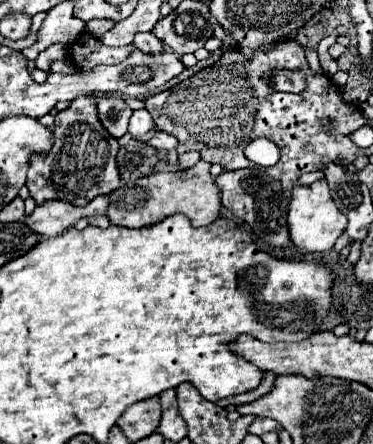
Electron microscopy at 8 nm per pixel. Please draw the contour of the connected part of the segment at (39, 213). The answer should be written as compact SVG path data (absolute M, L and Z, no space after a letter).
M45 201L43 205L35 205L33 213L23 219L27 227L35 229L45 237L55 237L65 229L73 227L81 217L91 217L91 211L85 207L73 207L65 201Z

